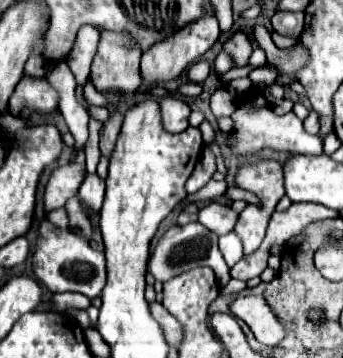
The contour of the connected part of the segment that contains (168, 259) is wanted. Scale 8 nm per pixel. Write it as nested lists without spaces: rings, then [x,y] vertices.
[[[201,223],[171,227],[159,239],[153,255],[147,261],[147,273],[151,273],[155,277],[155,281],[161,281],[161,283],[165,283],[165,281],[169,281],[169,279],[173,279],[173,277],[177,277],[181,273],[187,273],[187,271],[191,271],[195,267],[211,267],[215,271],[217,281],[219,281],[221,287],[225,287],[229,283],[229,279],[231,279],[229,277],[229,267],[227,267],[219,247],[217,247],[217,237],[211,231],[207,231]]]

